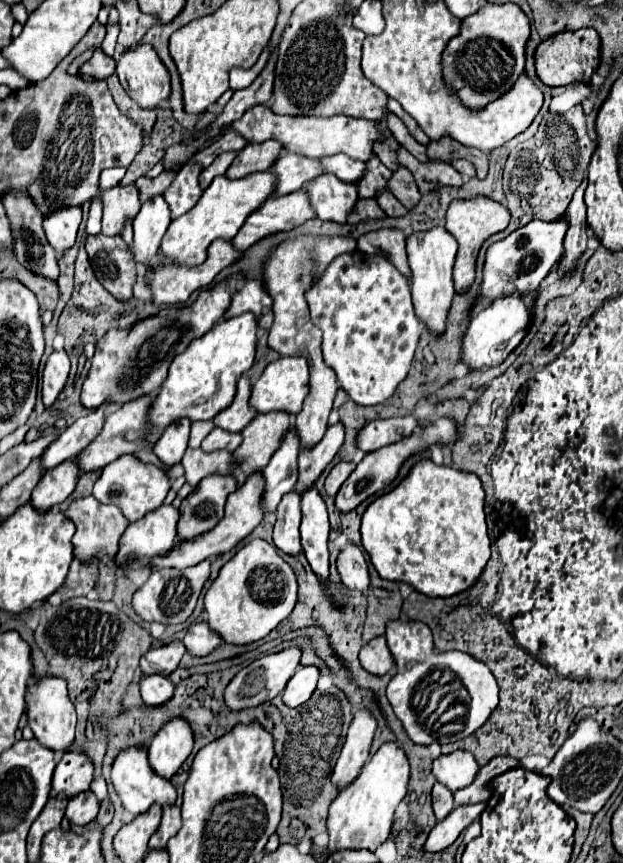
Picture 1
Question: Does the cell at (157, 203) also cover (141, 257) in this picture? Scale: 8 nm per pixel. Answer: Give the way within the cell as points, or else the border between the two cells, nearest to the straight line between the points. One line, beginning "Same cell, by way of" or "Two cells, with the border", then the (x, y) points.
Same cell, by way of (146, 236)

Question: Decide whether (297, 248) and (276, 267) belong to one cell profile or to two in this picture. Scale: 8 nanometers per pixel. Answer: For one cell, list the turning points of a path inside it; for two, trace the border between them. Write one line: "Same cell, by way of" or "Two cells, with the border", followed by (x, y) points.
Same cell, by way of (279, 267)

